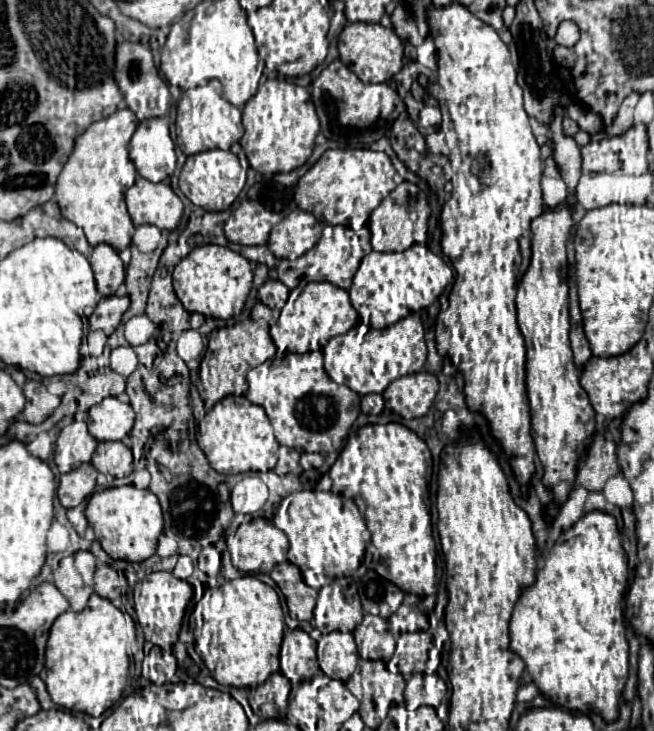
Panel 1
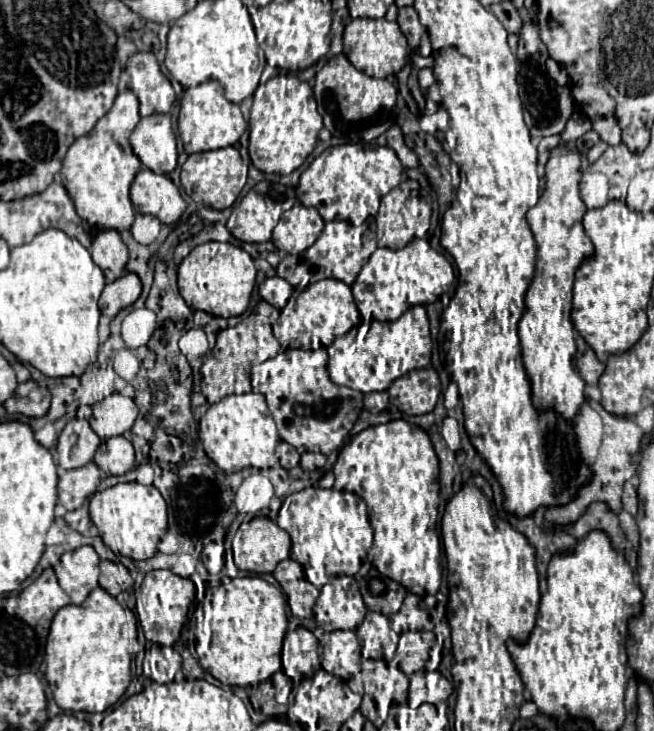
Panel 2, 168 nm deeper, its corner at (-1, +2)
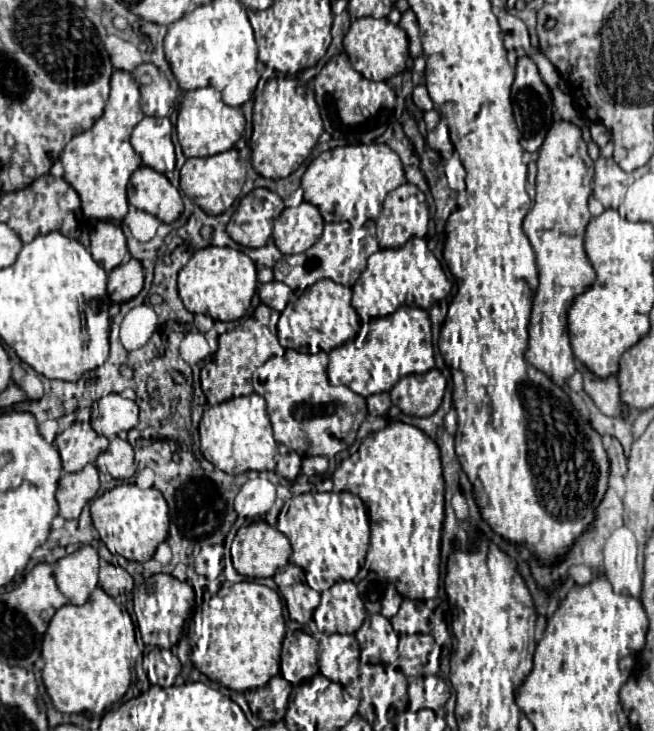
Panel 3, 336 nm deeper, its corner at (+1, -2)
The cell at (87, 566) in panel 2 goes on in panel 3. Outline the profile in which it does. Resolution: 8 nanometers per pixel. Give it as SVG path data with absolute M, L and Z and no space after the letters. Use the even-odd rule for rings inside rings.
M83 546L55 564L55 580L69 602L81 606L97 586L97 570L99 556L95 548Z

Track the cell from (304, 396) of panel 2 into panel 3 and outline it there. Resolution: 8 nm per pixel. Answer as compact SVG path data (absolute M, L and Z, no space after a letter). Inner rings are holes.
M287 349L285 356L273 356L263 366L259 366L253 372L253 390L267 400L267 412L273 424L275 440L293 452L297 452L301 458L309 456L325 456L333 458L337 452L347 450L357 436L359 424L367 416L365 398L351 392L347 386L331 386L327 380L327 362L329 356L324 351L317 354L301 354L293 349Z

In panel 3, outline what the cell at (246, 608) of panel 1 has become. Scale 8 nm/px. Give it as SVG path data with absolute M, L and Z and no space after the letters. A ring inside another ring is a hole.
M243 580L239 584L225 584L209 601L209 608L202 611L202 621L195 622L195 633L190 638L191 661L199 672L211 682L217 682L229 690L245 692L265 686L273 676L279 674L279 654L285 636L283 602L279 594L263 584Z

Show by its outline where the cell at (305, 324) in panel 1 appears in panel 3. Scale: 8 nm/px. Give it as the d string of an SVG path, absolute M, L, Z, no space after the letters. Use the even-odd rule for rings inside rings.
M319 280L317 284L309 286L297 298L297 302L288 304L280 313L277 337L285 349L317 354L320 351L331 352L333 348L345 344L349 338L357 336L359 328L359 316L351 306L351 288L333 280Z

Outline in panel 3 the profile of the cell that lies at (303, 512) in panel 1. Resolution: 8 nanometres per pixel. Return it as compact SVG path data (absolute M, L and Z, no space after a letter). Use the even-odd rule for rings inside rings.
M305 492L288 500L277 520L277 529L285 534L293 546L291 562L303 568L307 576L307 584L317 590L329 590L339 580L353 580L363 566L369 548L370 524L367 508L363 506L361 498L351 492Z

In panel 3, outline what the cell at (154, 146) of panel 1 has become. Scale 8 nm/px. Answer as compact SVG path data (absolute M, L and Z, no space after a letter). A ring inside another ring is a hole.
M143 118L131 134L131 146L141 156L143 164L157 172L175 168L175 148L171 142L169 118Z

